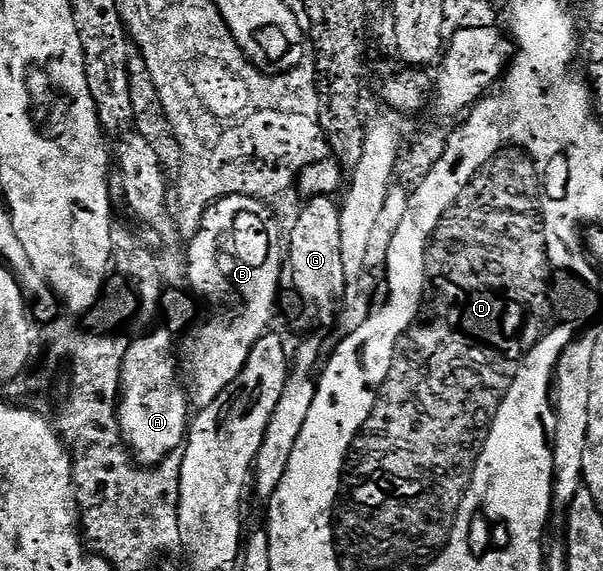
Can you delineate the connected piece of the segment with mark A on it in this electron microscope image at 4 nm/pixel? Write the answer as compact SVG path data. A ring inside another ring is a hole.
M159 329L156 333L151 333L148 337L139 337L133 340L127 346L127 353L123 357L123 388L121 390L121 402L119 405L119 426L123 432L123 439L132 449L133 456L138 464L144 467L158 467L162 465L165 458L178 454L184 448L185 442L188 440L189 428L187 424L191 421L192 402L189 400L188 390L183 390L183 381L179 378L179 361L174 357L175 353L175 337L167 329Z

